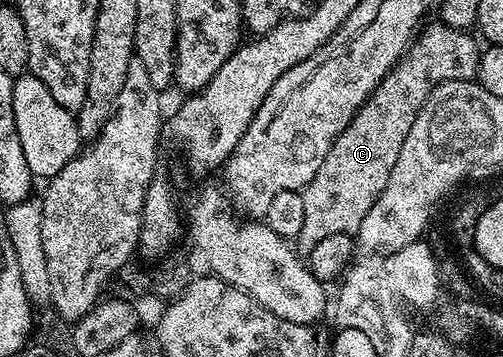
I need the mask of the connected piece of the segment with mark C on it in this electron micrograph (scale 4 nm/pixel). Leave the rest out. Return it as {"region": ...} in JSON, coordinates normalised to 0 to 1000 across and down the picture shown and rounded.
{"region":[[[867,64],[845,81],[819,112],[799,165],[738,258],[738,272],[716,300],[706,331],[686,356],[686,367],[678,367],[674,387],[658,398],[654,434],[646,434],[630,490],[622,490],[618,510],[600,529],[606,625],[598,625],[598,647],[590,667],[590,697],[596,711],[614,714],[622,692],[630,692],[638,669],[646,669],[646,658],[712,655],[718,613],[734,602],[734,580],[742,580],[757,535],[765,535],[765,513],[773,513],[773,479],[781,479],[781,457],[789,457],[789,434],[797,434],[797,401],[805,401],[805,378],[813,378],[817,339],[829,333],[857,252],[879,227],[932,227],[950,207],[956,126],[950,112],[944,118],[936,106],[938,95],[930,84],[903,81],[879,64]]]}

